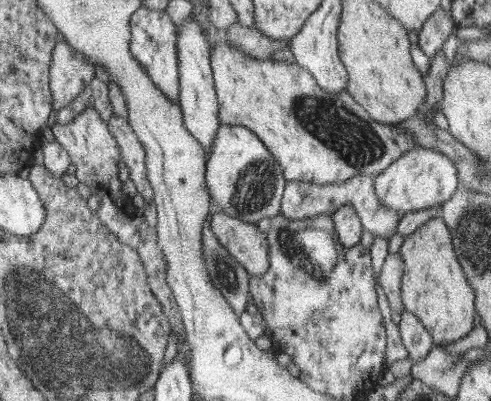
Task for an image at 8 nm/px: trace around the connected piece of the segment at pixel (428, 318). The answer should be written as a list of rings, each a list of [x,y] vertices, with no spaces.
[[[438,206],[440,216],[431,218],[424,226],[420,227],[413,234],[405,236],[404,242],[399,249],[402,255],[404,266],[402,268],[401,278],[401,301],[407,314],[416,315],[420,322],[430,332],[433,342],[436,345],[459,341],[474,326],[474,288],[468,277],[464,274],[463,267],[460,266],[458,254],[455,247],[452,246],[450,228],[444,222],[442,216],[443,206]]]

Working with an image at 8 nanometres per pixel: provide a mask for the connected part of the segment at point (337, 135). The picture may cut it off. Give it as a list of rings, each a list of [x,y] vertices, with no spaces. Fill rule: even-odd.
[[[226,40],[214,44],[210,59],[219,92],[220,121],[255,131],[281,165],[287,183],[302,180],[322,185],[344,183],[359,175],[375,178],[408,149],[418,146],[410,131],[376,121],[347,91],[337,94],[324,91],[314,76],[298,63],[278,61],[273,57],[266,60],[250,58]]]

